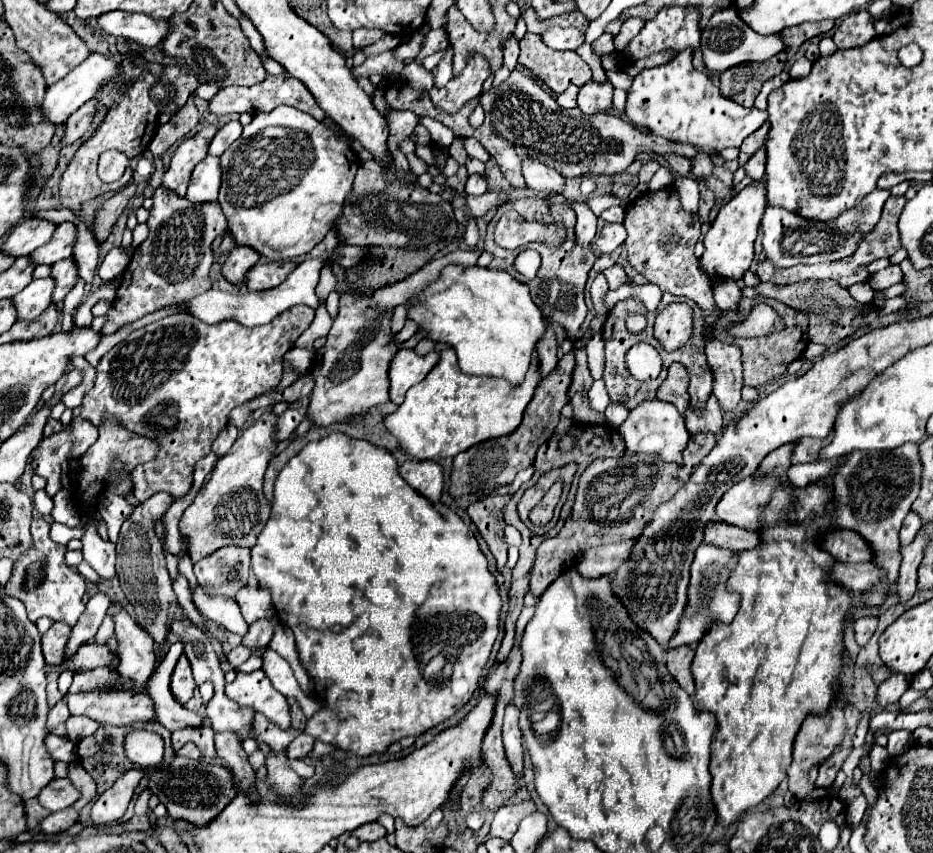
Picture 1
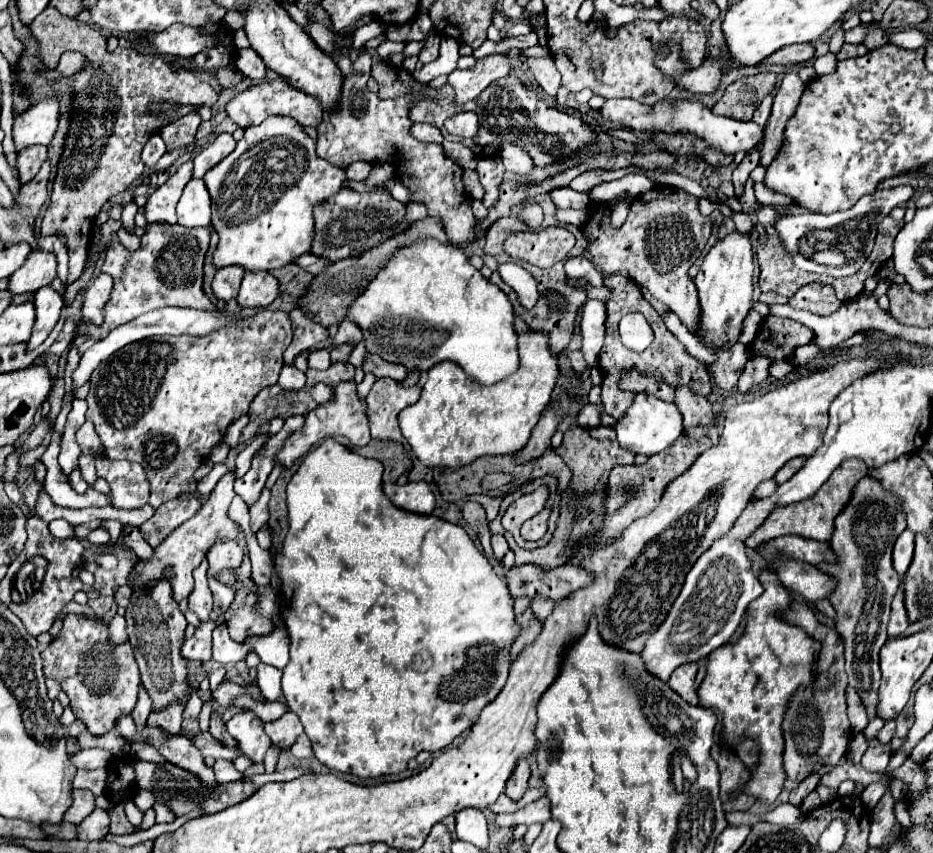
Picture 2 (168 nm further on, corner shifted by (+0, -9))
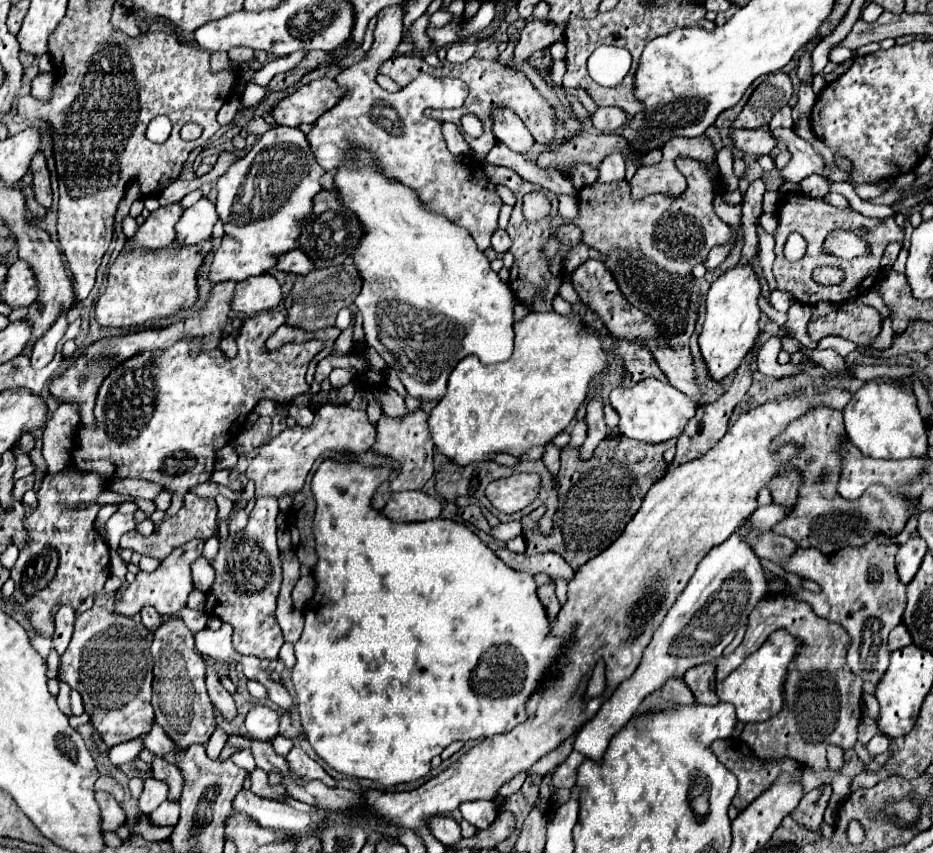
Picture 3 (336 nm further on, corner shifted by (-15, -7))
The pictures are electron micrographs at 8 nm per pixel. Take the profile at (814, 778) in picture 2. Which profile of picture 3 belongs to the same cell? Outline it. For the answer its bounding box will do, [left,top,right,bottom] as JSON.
[792,784,832,832]

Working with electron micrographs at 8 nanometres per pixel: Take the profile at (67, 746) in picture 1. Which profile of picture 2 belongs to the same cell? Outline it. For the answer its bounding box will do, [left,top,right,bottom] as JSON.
[69,748,113,770]

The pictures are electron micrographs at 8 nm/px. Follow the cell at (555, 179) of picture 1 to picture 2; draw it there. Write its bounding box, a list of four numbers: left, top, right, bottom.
[501,146,535,176]

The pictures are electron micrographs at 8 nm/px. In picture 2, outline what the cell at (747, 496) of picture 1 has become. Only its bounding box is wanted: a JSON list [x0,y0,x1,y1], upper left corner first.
[747,460,869,548]

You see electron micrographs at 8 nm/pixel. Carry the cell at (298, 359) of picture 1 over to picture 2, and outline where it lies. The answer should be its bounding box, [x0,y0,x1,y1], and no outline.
[308,348,334,370]

